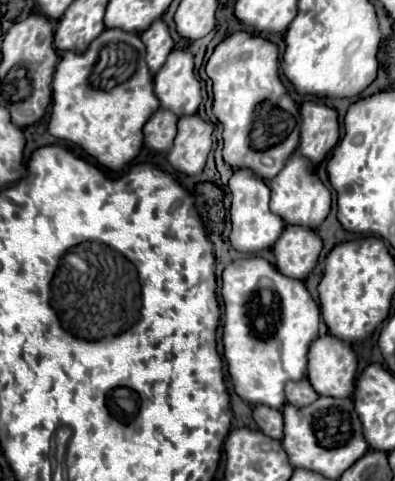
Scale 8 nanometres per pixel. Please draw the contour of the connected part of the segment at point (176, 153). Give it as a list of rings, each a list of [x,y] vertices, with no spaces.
[[[198,115],[180,117],[178,135],[168,151],[170,165],[188,175],[200,173],[212,149],[212,131],[212,125],[202,121]]]

